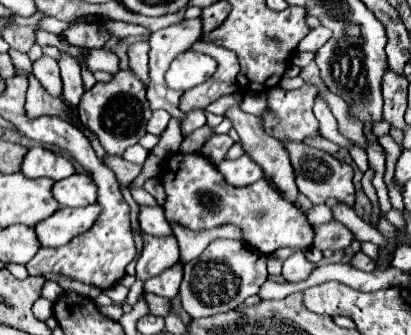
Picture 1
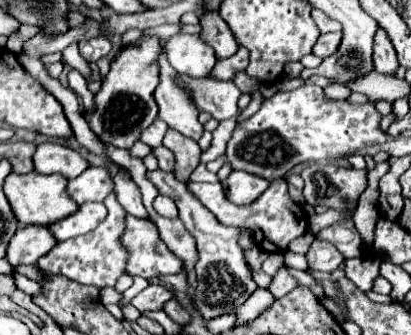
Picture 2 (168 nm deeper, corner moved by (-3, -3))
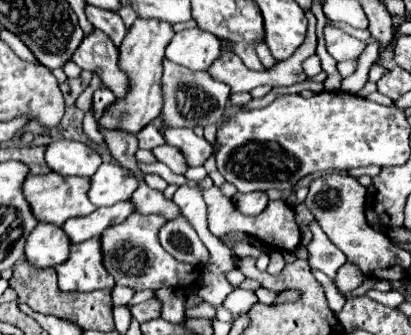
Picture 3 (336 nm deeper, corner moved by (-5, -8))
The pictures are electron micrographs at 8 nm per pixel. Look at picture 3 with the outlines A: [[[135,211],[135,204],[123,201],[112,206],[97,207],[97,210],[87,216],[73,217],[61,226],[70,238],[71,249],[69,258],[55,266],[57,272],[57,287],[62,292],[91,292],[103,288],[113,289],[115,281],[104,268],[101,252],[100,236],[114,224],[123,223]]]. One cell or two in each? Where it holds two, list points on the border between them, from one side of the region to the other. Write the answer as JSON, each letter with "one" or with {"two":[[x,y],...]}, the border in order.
{"A":{"two":[[98,237],[84,241],[71,244]]}}

